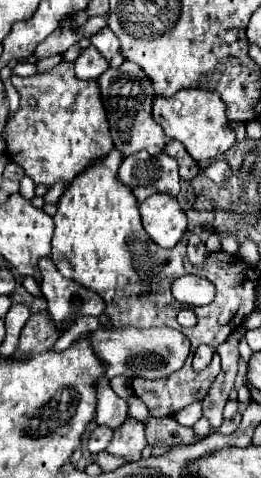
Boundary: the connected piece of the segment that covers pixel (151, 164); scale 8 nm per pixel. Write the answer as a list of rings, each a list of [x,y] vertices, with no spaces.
[[[140,151],[126,157],[118,169],[118,181],[130,187],[138,203],[156,193],[168,193],[172,197],[180,193],[176,159],[166,153],[150,155]]]

